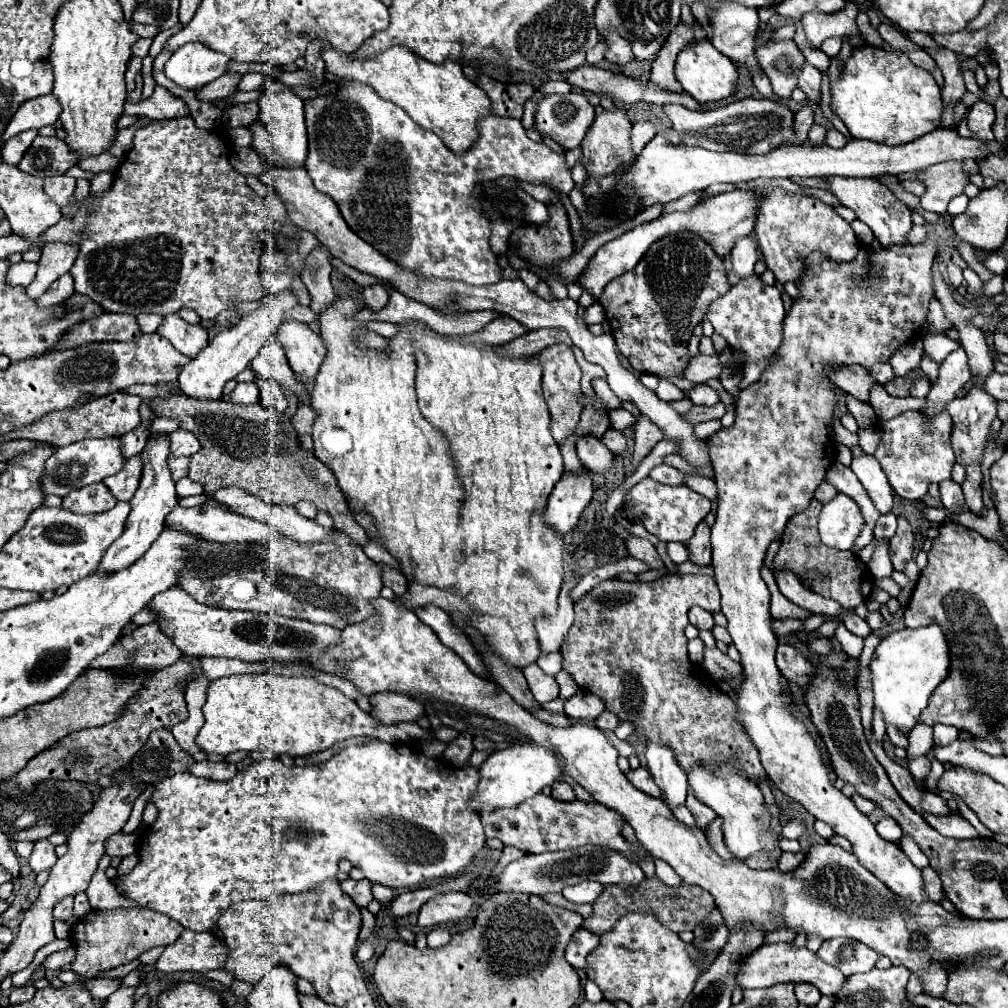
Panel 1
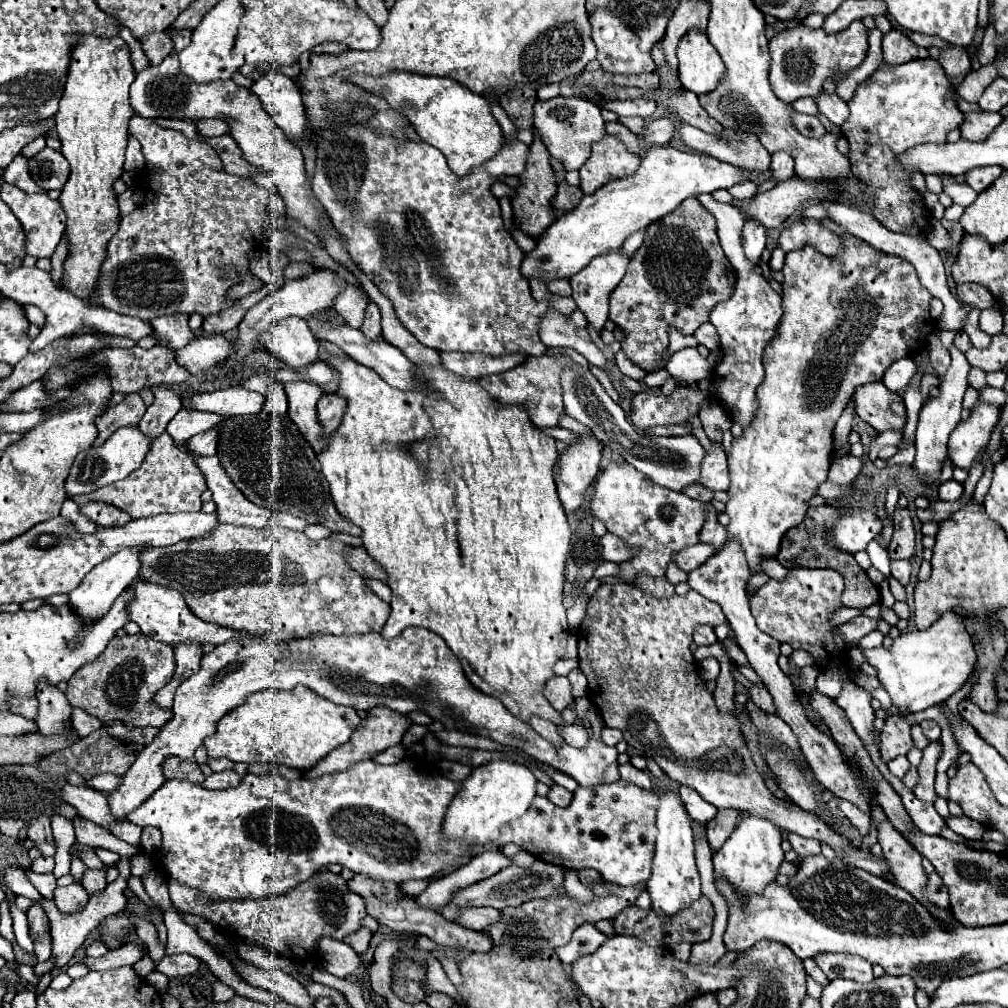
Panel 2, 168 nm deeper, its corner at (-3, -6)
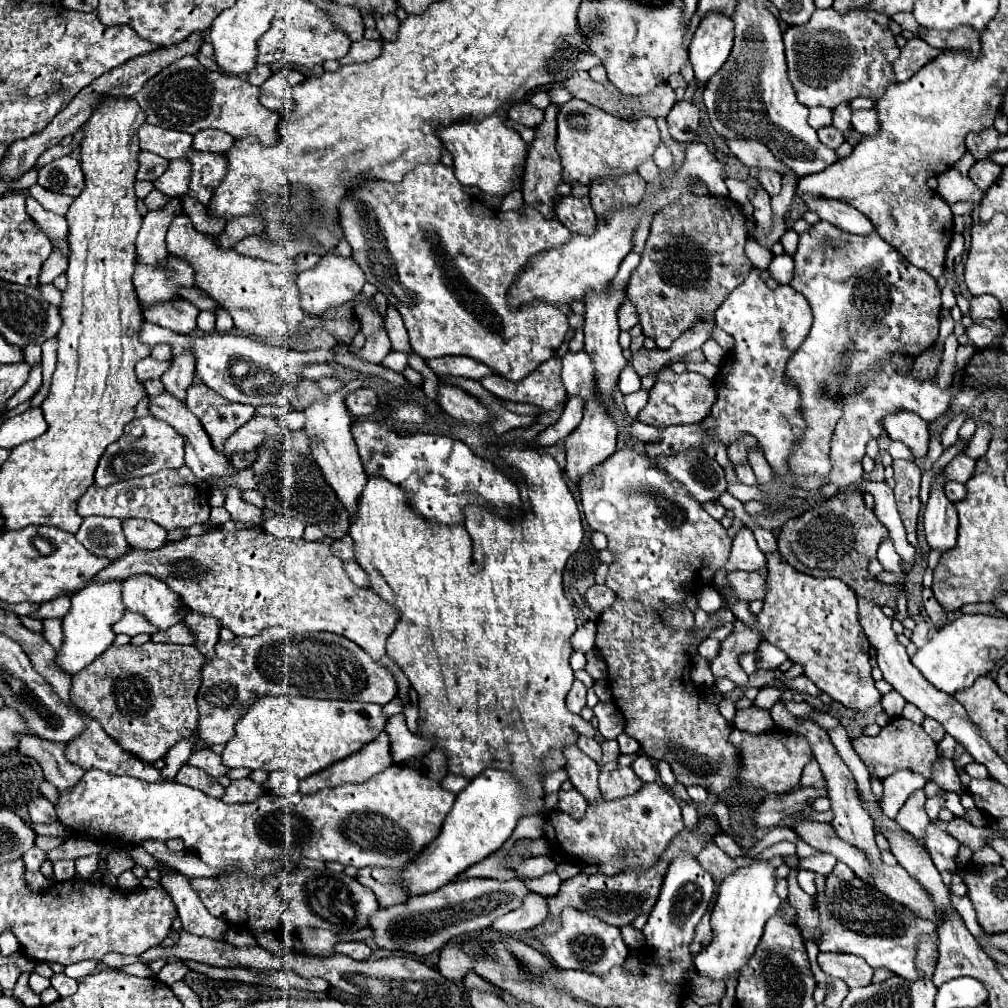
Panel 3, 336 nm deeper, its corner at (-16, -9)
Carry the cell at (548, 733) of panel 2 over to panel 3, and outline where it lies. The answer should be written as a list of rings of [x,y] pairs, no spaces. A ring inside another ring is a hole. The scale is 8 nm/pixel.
[[[578,746],[564,748],[564,756],[568,760],[566,772],[568,772],[574,788],[586,798],[588,804],[596,802],[596,798],[600,796],[600,792],[598,792],[598,774],[600,774],[598,764],[594,760],[590,760]]]

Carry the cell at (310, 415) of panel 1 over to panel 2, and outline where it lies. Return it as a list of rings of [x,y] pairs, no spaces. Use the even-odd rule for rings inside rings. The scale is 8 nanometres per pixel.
[[[323,395],[317,403],[317,417],[319,417],[319,425],[323,429],[323,435],[331,435],[335,431],[335,427],[339,427],[341,417],[345,413],[345,401],[335,395]]]

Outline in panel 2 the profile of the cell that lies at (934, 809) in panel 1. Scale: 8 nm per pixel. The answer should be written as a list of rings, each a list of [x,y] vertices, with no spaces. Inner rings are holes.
[[[951,815],[951,817],[947,819],[947,827],[949,827],[949,829],[953,829],[955,833],[963,835],[963,837],[965,837],[965,839],[969,839],[969,841],[979,841],[979,839],[981,839],[981,835],[985,833],[985,827],[983,827],[981,823],[973,821],[973,819],[965,817],[965,815],[961,815],[961,817]]]

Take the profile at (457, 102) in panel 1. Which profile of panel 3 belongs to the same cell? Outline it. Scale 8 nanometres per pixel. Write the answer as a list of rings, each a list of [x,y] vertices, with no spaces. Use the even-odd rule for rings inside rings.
[[[498,114],[484,118],[482,122],[456,122],[438,130],[438,138],[444,142],[448,152],[454,156],[454,176],[464,186],[476,186],[490,196],[506,196],[514,190],[514,180],[524,168],[528,144],[512,128],[504,126]]]

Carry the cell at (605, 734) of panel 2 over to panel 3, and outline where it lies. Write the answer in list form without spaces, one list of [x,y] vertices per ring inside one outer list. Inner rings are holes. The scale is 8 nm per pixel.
[[[620,734],[616,740],[618,740],[618,744],[620,744],[620,752],[622,752],[622,754],[636,754],[636,752],[640,750],[640,744],[638,744],[634,738],[626,736],[626,734]]]

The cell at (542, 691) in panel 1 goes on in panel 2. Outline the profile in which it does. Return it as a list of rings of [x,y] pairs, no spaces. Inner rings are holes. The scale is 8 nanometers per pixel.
[[[553,677],[545,683],[543,687],[543,695],[545,699],[557,709],[557,711],[563,711],[569,701],[573,699],[571,697],[571,685],[569,685],[569,679],[567,677]]]

